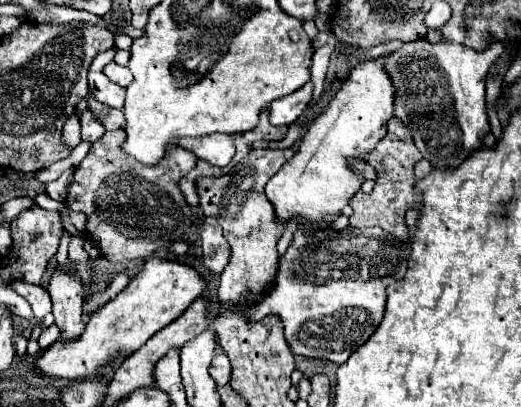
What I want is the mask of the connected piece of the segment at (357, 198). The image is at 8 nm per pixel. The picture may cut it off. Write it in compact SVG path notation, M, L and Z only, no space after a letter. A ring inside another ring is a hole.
M391 117L387 125L387 135L377 143L377 147L363 157L365 163L373 165L377 171L375 187L371 193L355 193L349 201L353 215L349 217L351 227L373 227L379 225L383 231L391 233L399 241L407 243L409 241L409 229L405 225L405 211L417 207L419 203L419 191L415 189L415 175L413 175L413 165L421 159L421 153L417 151L409 131L405 125L397 119Z

